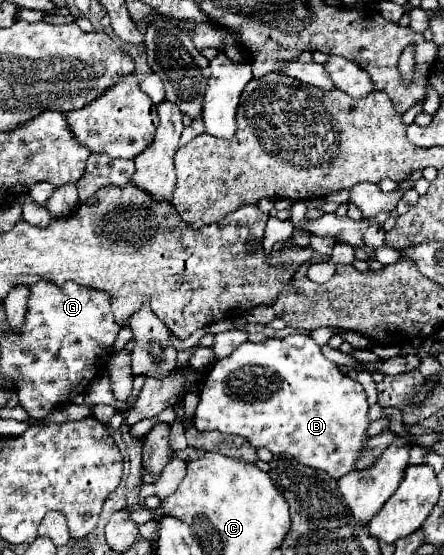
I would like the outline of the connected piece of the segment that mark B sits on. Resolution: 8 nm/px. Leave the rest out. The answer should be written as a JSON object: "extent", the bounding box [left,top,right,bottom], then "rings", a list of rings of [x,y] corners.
{"extent":[194,333,370,481],"rings":[[[294,333],[284,339],[266,339],[264,343],[246,341],[230,357],[216,361],[200,391],[194,425],[200,433],[236,433],[254,447],[268,447],[272,453],[288,453],[308,467],[326,471],[336,481],[356,469],[358,459],[370,443],[368,401],[362,385],[340,373],[338,365],[328,361],[312,337],[304,333]]]}

